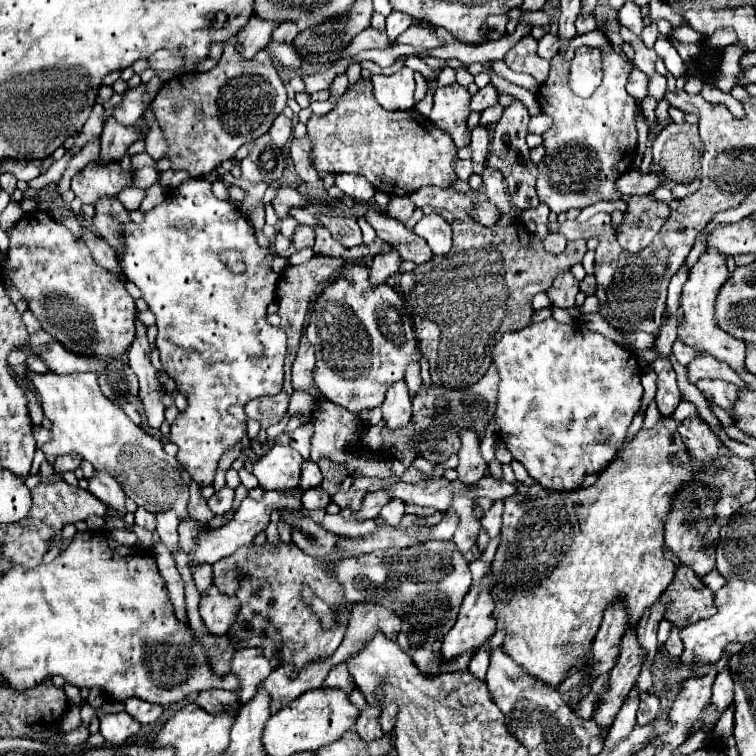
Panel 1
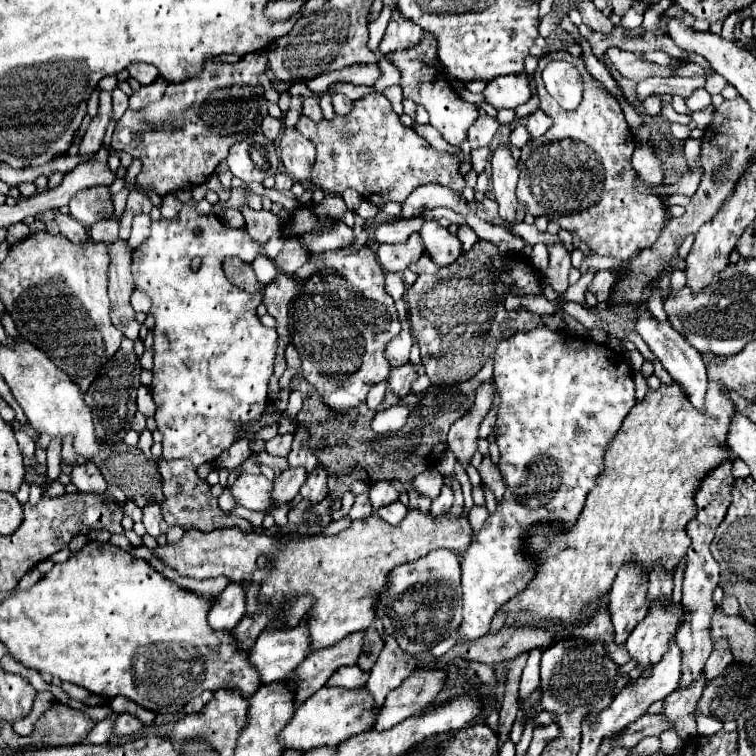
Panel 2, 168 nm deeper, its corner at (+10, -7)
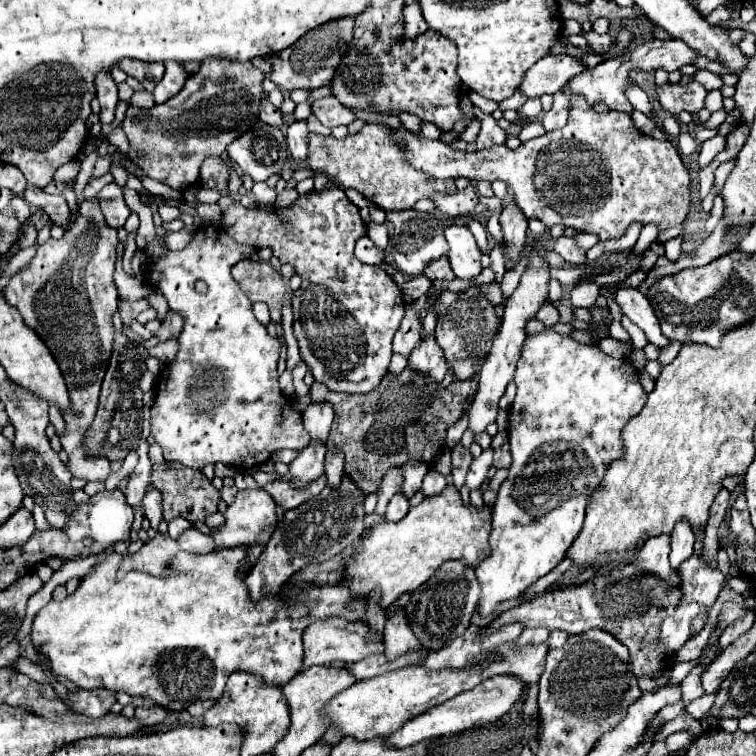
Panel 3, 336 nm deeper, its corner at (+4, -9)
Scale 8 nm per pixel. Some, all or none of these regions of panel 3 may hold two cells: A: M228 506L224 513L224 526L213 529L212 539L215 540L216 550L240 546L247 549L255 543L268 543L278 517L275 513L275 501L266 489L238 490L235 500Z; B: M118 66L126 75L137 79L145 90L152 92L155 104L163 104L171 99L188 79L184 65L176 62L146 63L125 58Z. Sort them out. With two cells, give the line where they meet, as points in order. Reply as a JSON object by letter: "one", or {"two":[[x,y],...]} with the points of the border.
{"A":"one","B":{"two":[[164,64],[162,77],[152,89],[152,92]]}}

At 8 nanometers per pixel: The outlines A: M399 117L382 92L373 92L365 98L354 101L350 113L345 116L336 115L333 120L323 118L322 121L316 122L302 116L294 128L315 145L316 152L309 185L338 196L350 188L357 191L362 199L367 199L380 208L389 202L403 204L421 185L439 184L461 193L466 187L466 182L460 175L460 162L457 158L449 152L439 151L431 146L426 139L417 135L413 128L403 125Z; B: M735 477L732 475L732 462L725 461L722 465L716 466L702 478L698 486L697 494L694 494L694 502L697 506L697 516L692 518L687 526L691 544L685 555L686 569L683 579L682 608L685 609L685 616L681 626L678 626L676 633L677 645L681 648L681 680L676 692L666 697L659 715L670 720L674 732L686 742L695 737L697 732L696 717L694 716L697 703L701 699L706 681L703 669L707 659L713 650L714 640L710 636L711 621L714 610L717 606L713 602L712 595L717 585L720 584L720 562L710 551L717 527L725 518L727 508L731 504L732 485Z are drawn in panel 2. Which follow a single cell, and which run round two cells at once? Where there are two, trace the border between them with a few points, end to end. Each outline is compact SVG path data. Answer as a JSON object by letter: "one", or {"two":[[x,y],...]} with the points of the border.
{"A":"one","B":{"two":[[702,671],[693,683],[686,687],[679,687]]}}

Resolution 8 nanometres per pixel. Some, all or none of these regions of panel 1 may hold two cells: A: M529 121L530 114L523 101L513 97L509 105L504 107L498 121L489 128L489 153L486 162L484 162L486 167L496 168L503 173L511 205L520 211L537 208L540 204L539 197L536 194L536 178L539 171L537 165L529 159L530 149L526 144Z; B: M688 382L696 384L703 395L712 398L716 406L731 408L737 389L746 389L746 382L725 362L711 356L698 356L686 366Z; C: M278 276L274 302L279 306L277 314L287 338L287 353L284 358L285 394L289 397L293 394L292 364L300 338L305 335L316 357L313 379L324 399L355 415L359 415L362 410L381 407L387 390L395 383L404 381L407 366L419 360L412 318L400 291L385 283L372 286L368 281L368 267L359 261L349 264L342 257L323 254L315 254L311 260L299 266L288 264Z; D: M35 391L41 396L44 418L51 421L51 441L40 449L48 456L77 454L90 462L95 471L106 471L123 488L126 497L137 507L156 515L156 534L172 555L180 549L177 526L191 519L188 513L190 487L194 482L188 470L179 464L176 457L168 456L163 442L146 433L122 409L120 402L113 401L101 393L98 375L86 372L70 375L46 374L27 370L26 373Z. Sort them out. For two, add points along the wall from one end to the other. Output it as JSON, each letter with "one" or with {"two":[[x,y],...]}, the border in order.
{"A":"one","B":{"two":[[695,383],[702,378],[718,378],[729,381],[738,388]]},"C":{"two":[[348,263],[342,273],[312,301],[303,327],[304,334]]},"D":{"two":[[156,515],[159,512],[171,510],[180,521]]}}

